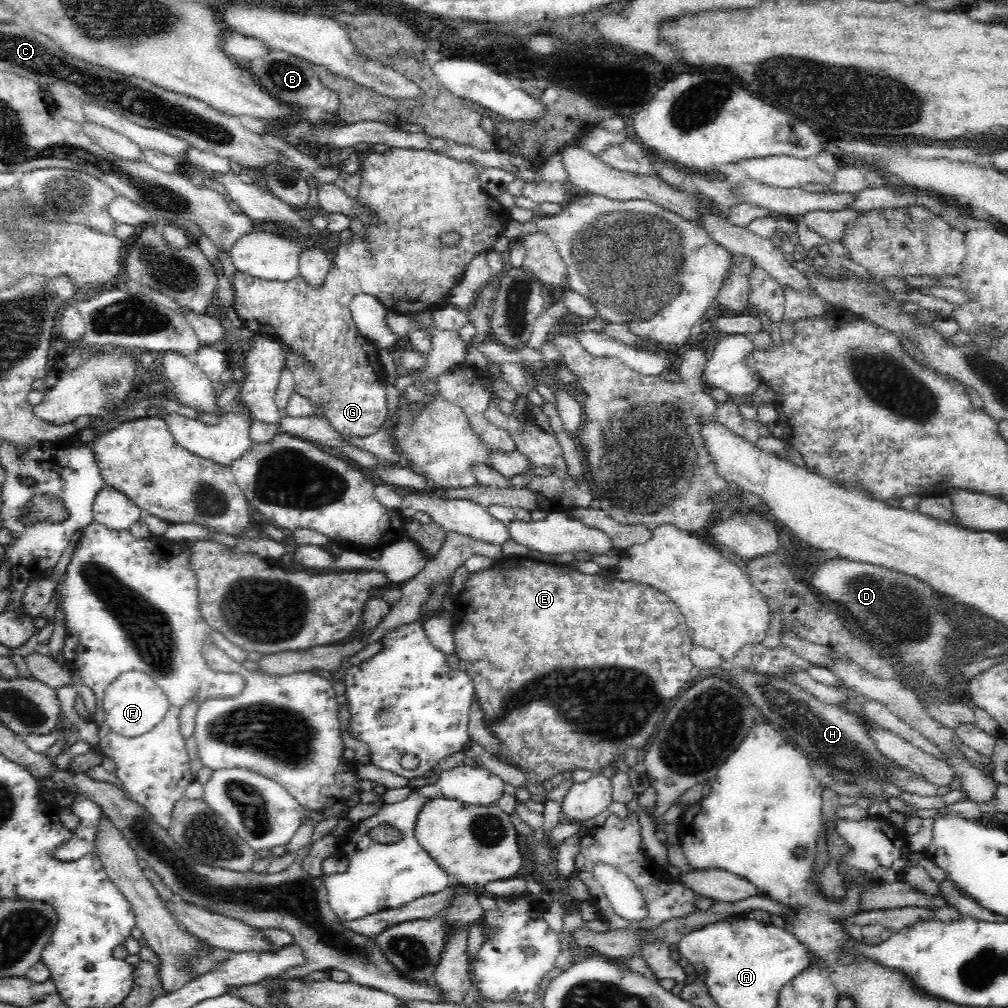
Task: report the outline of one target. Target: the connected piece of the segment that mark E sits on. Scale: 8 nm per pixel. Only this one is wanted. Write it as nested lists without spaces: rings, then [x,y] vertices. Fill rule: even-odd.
[[[520,560],[516,570],[490,567],[490,570],[470,574],[464,592],[458,594],[458,600],[454,601],[455,608],[452,611],[454,653],[461,660],[460,673],[469,677],[474,684],[485,727],[489,730],[489,734],[495,736],[500,742],[496,760],[502,762],[512,760],[504,764],[522,772],[530,784],[542,785],[555,774],[568,772],[568,770],[575,771],[581,768],[584,770],[605,768],[606,770],[606,766],[610,766],[628,748],[647,747],[646,742],[652,739],[673,700],[693,683],[695,667],[689,657],[692,639],[684,615],[666,593],[652,585],[620,579],[606,582],[606,579],[600,578],[600,575],[580,573],[572,566],[566,572],[566,568],[558,568],[540,560],[536,564],[526,560],[526,566]]]

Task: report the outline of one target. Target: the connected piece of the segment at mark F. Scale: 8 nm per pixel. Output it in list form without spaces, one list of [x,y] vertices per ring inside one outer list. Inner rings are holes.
[[[124,672],[114,683],[108,686],[103,696],[105,723],[112,729],[112,732],[123,737],[139,737],[148,732],[164,718],[168,709],[168,697],[150,679],[150,675],[146,675],[146,672]]]

